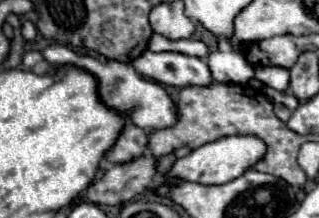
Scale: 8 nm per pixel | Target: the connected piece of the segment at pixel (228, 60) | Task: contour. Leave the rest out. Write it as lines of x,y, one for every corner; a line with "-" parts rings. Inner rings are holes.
215,51
209,55
207,65
219,83
247,85
255,77
251,65
247,65
245,55
237,51

